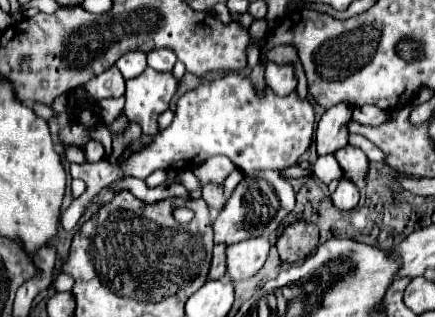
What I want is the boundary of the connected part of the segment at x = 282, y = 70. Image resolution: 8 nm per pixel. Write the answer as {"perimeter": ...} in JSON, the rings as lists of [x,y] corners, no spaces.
{"perimeter":[[[269,61],[265,67],[265,79],[267,79],[269,89],[279,97],[293,93],[297,87],[293,67],[289,67],[289,65],[275,65]]]}

